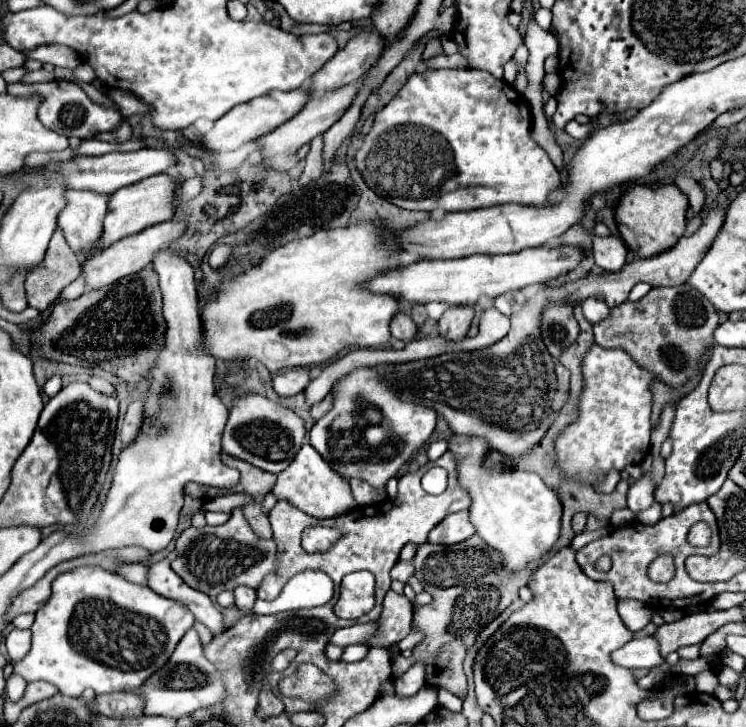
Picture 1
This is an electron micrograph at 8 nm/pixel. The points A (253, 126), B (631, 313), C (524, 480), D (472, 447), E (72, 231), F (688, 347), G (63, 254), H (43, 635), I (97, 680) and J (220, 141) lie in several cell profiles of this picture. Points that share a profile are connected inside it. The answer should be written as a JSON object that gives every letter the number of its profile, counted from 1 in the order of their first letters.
{"A":1,"B":2,"C":3,"D":3,"E":4,"F":2,"G":5,"H":6,"I":6,"J":1}

